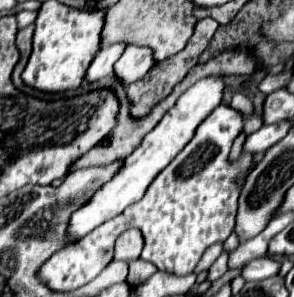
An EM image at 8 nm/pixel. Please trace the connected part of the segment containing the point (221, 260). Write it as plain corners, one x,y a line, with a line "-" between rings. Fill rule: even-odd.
224,251
216,261
214,261
214,265
210,267
210,273
208,273
208,281
214,281
214,279
218,279
218,277
222,277
224,273
226,273
226,263
228,263
228,251

